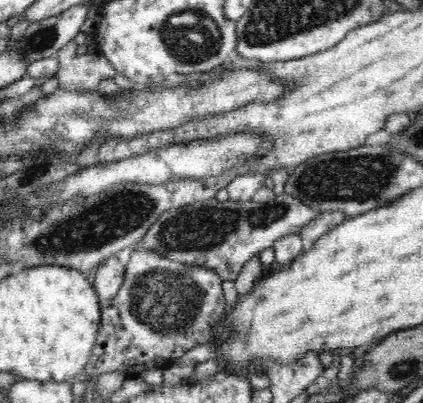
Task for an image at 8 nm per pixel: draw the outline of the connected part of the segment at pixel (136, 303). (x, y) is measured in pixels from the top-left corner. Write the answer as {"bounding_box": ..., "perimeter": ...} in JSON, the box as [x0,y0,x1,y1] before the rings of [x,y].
{"bounding_box":[84,243,225,377],"perimeter":[[[140,243],[130,253],[123,284],[117,296],[101,300],[101,321],[89,362],[84,371],[88,376],[98,377],[104,372],[122,372],[136,377],[142,370],[166,368],[177,361],[194,346],[212,343],[214,328],[225,320],[225,296],[221,289],[222,278],[214,270],[204,266],[187,265],[169,260],[162,254],[144,250]]]}

